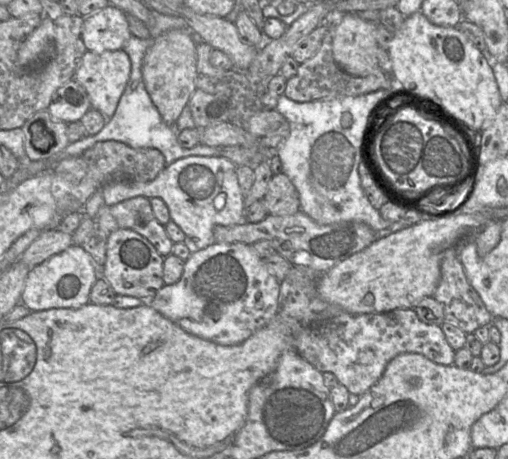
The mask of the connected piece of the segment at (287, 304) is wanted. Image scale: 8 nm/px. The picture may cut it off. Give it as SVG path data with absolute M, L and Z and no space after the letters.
M292 265L286 277L280 282L279 317L287 325L291 334L291 345L298 354L321 373L333 373L338 382L352 394L361 396L381 378L387 364L402 353L418 353L429 360L453 365L455 350L450 346L440 325L421 321L414 308L399 308L390 312L370 314L349 314L343 312L322 323L317 323L318 308L328 307L317 292L317 282L321 275L309 267Z

